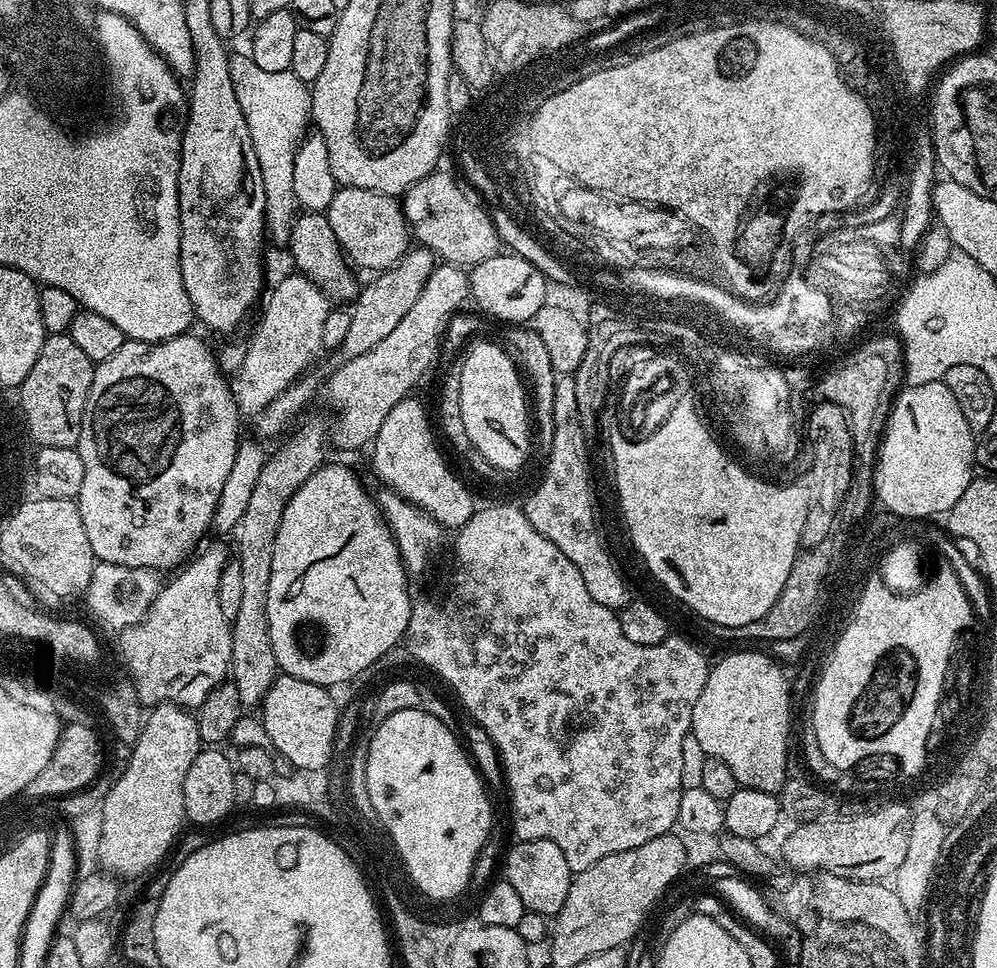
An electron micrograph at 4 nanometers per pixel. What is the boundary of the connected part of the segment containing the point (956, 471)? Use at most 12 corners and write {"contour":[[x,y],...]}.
{"contour":[[943,380],[897,395],[874,492],[899,518],[947,514],[976,436]]}

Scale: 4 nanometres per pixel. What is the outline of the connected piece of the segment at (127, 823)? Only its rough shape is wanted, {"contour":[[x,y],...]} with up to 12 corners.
{"contour":[[147,713],[102,800],[99,867],[140,876],[186,824],[195,715]]}

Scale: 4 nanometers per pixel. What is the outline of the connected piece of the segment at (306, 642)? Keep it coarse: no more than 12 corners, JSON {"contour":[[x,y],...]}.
{"contour":[[323,463],[274,540],[279,671],[355,681],[414,603],[392,531]]}

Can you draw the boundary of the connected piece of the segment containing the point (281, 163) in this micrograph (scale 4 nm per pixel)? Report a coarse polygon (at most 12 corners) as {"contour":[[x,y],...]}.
{"contour":[[230,63],[266,194],[262,220],[284,246],[298,212],[294,154],[310,88],[291,70]]}

